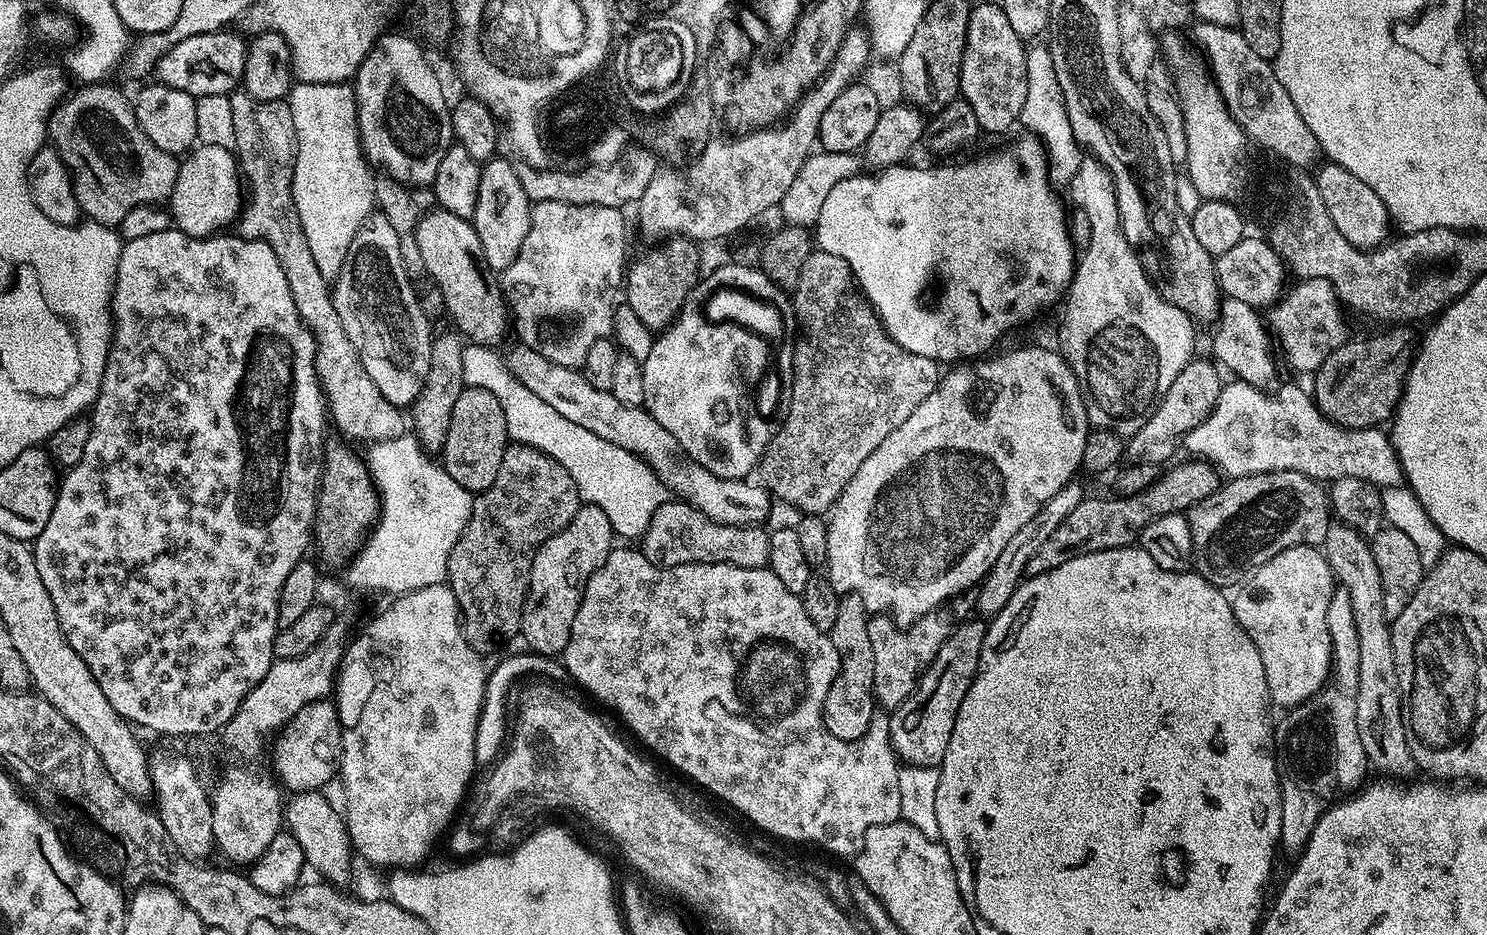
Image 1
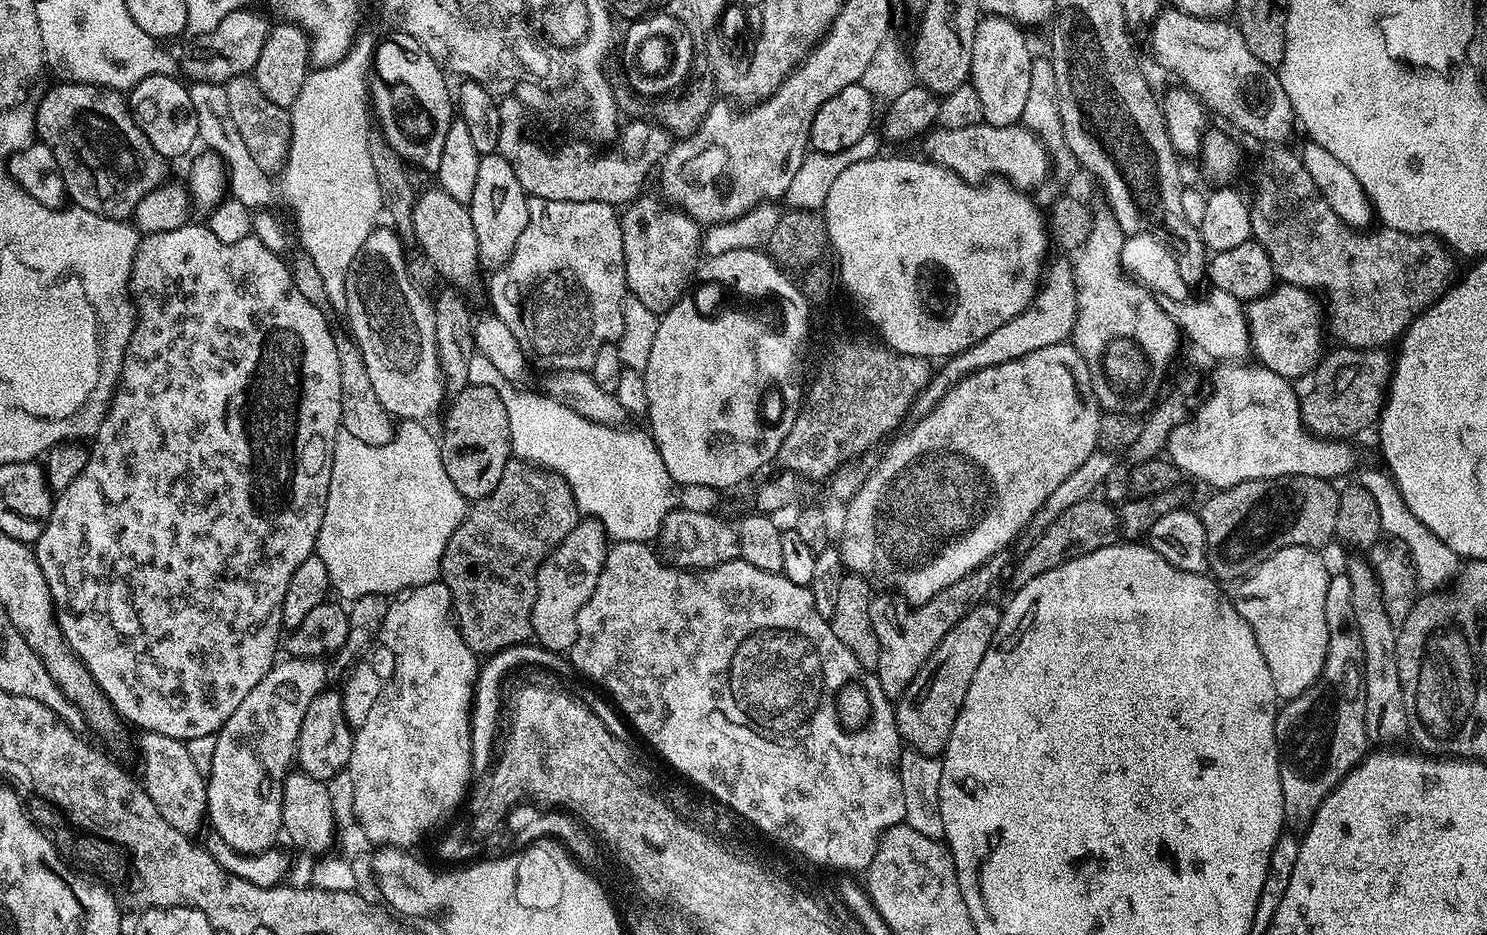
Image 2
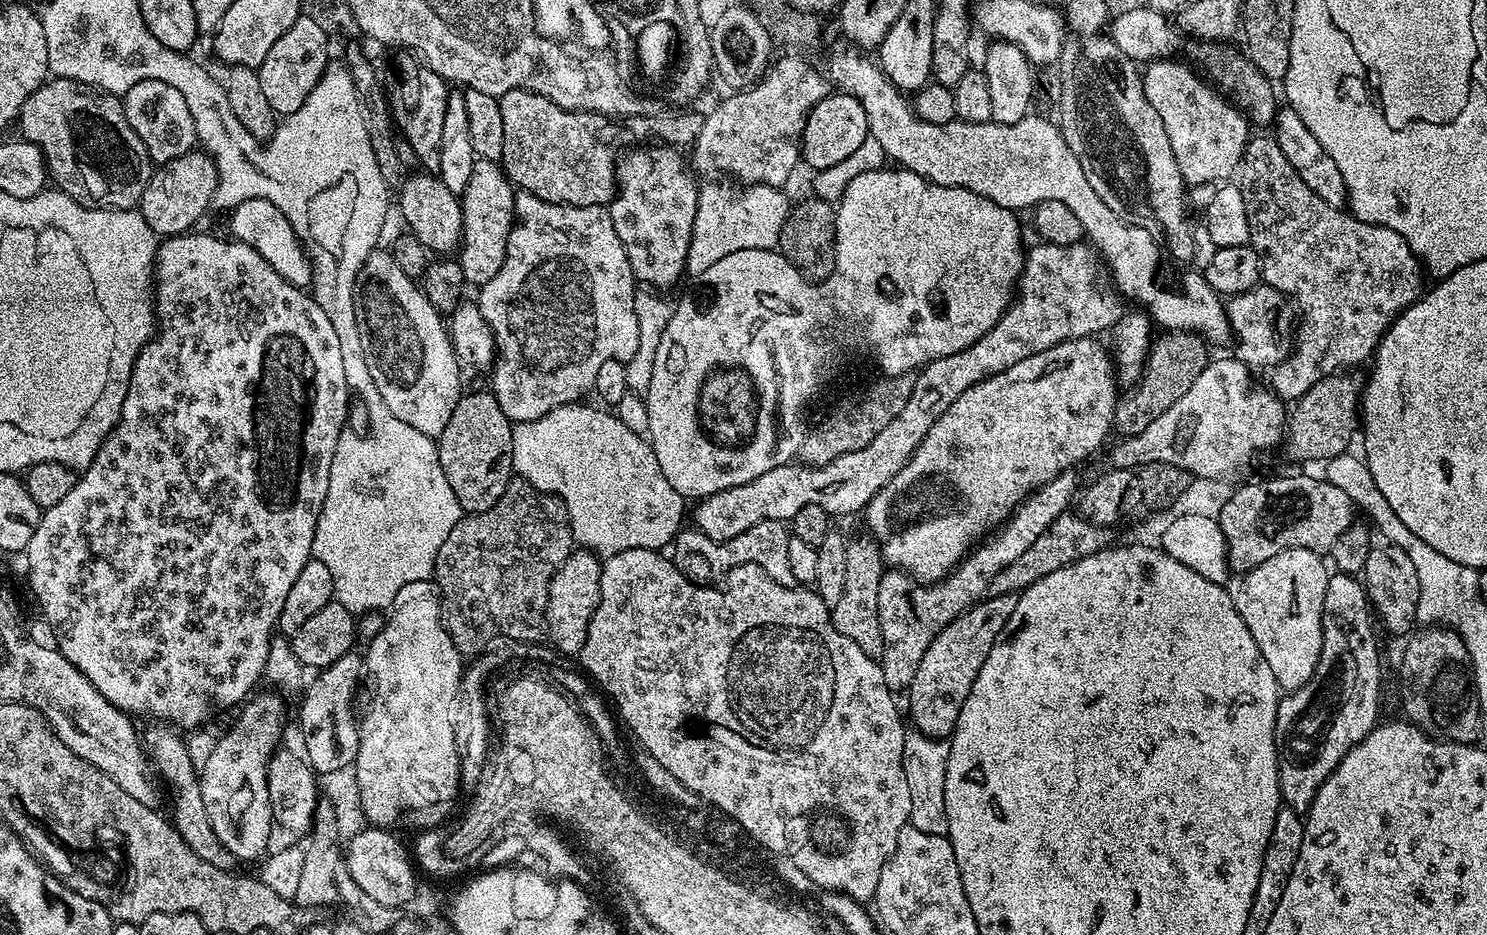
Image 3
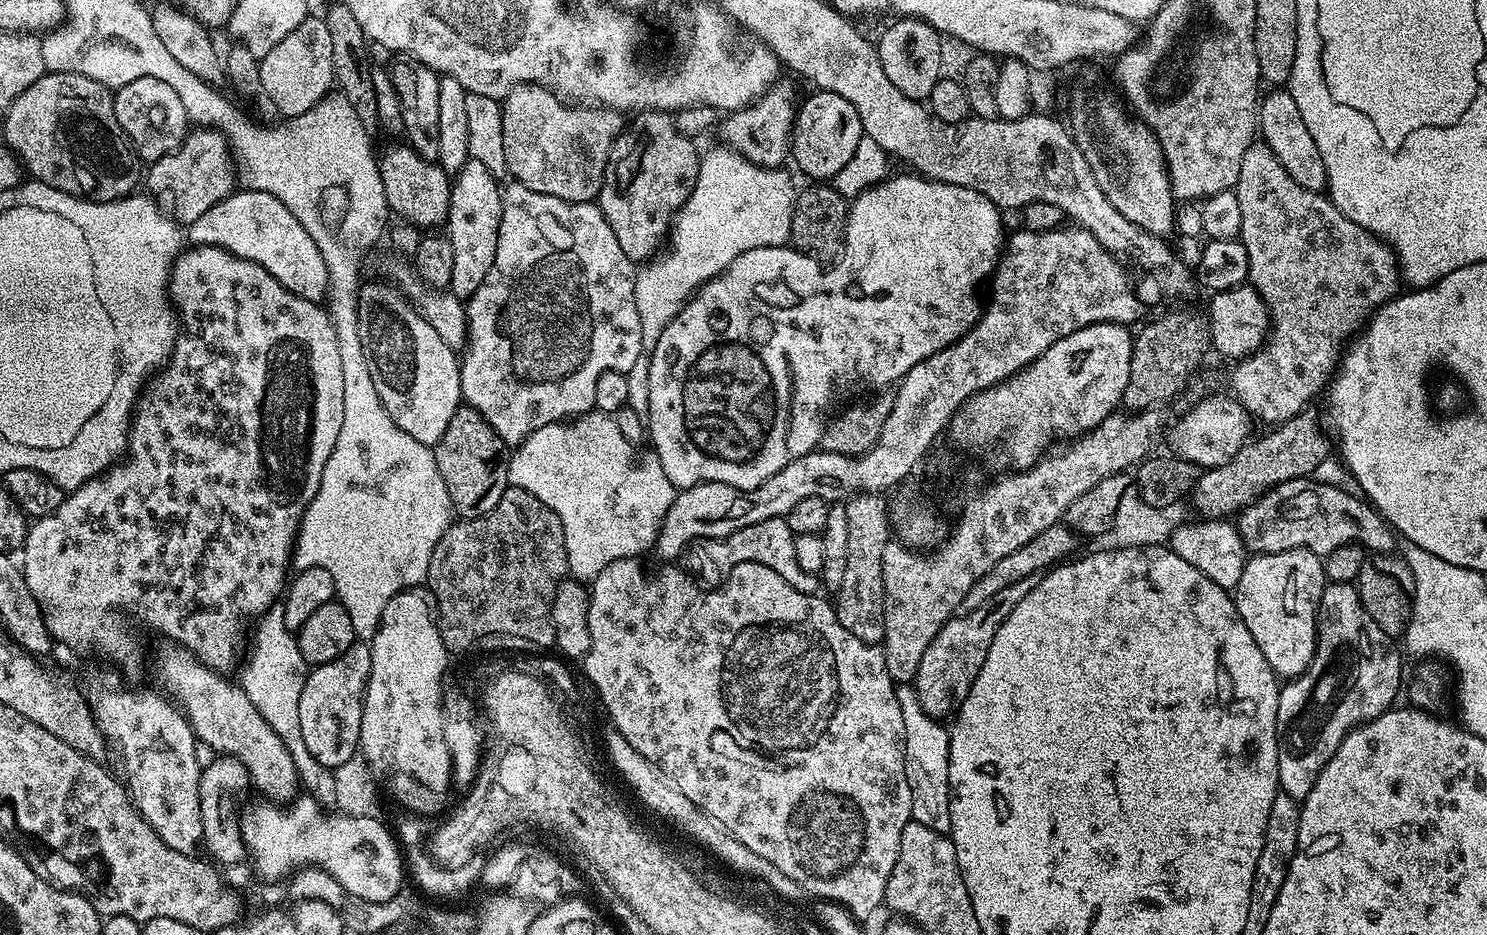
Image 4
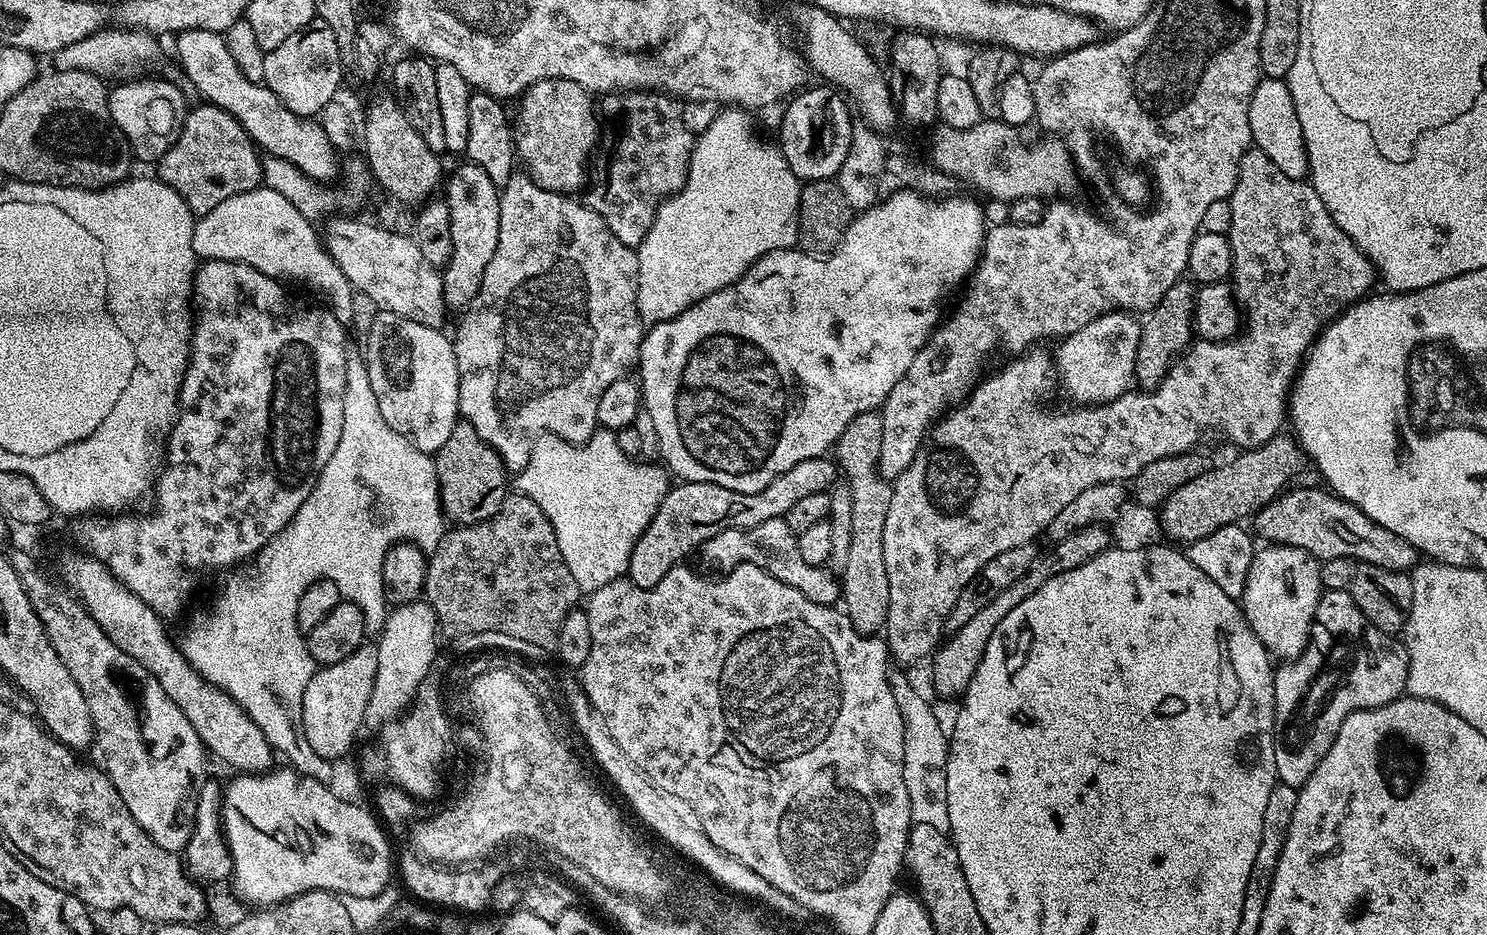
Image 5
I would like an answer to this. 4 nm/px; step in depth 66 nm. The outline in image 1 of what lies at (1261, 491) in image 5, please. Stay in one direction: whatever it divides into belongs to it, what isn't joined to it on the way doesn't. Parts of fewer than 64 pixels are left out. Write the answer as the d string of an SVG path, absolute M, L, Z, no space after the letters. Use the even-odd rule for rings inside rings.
M1392 326L1387 330L1380 330L1377 336L1368 336L1365 340L1350 338L1322 366L1314 373L1316 385L1310 388L1314 397L1316 409L1328 420L1340 424L1344 428L1375 428L1391 421L1396 405L1400 403L1400 396L1404 392L1404 378L1406 369L1414 355L1414 340L1412 344L1411 327Z

